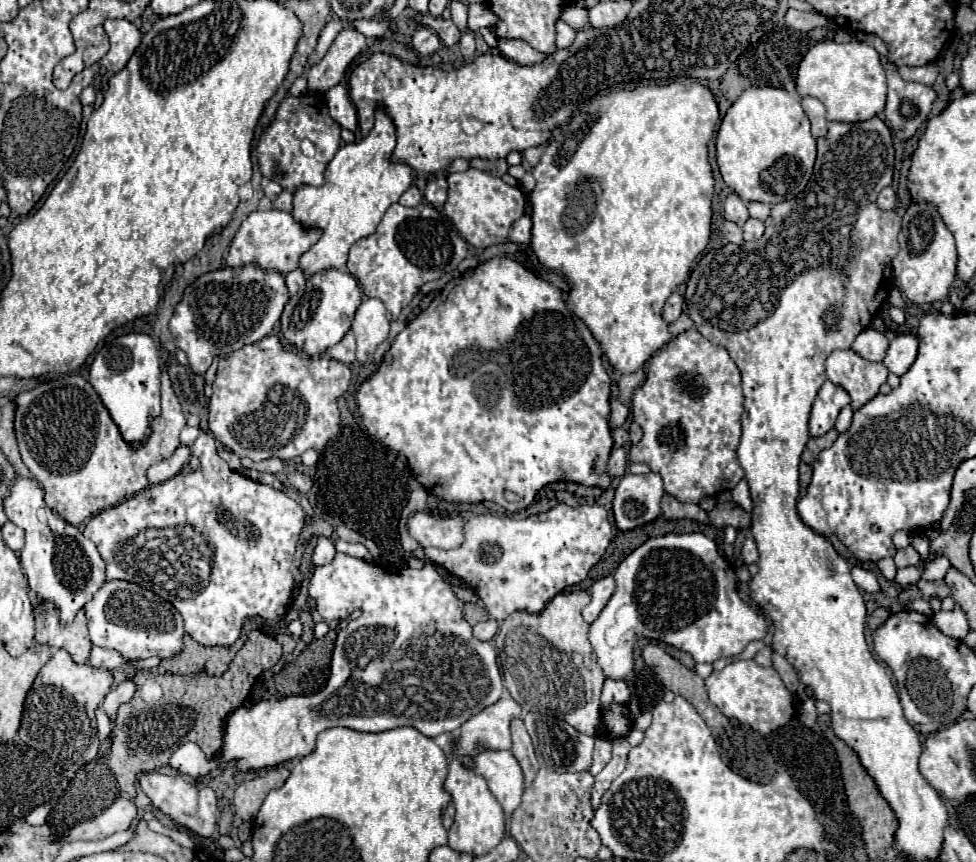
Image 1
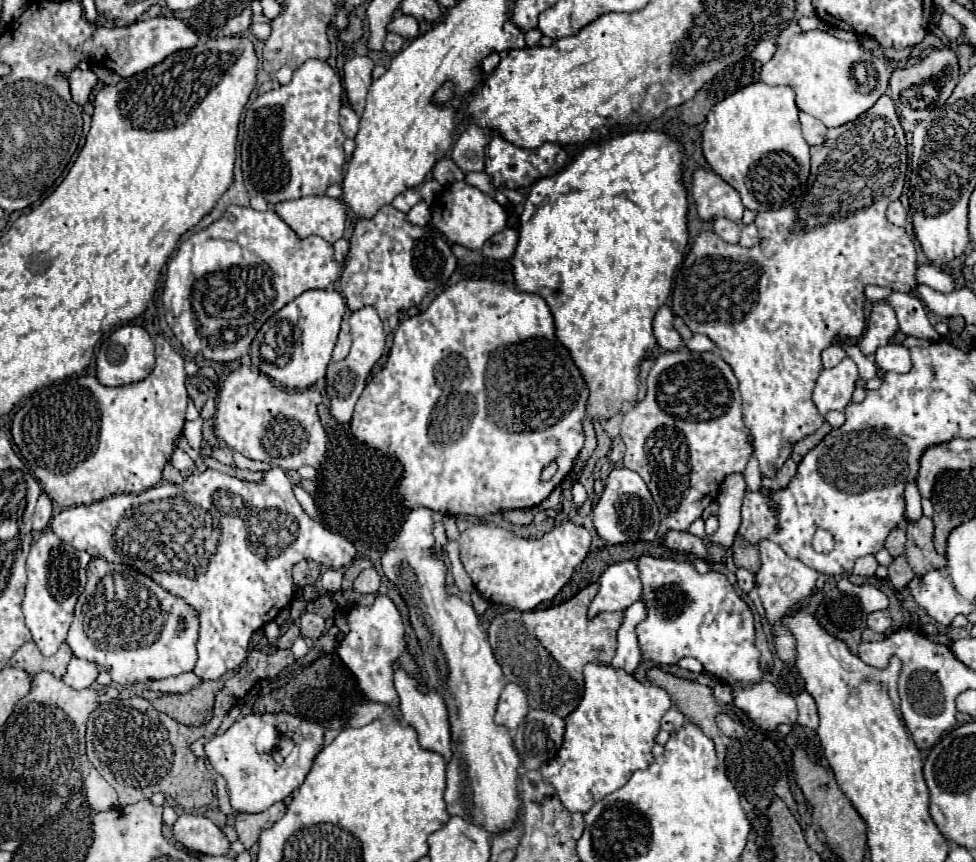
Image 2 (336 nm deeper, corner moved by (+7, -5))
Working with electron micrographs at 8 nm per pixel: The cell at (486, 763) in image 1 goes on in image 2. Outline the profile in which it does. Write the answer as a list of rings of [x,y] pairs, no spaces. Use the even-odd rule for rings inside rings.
[[[396,671],[394,675],[394,687],[396,687],[396,693],[400,697],[400,711],[402,711],[402,719],[404,723],[408,723],[410,727],[416,729],[418,733],[418,741],[420,741],[420,747],[422,749],[428,749],[428,751],[434,751],[434,753],[440,753],[446,761],[450,761],[452,757],[452,743],[450,743],[450,721],[448,721],[448,709],[446,709],[446,703],[444,699],[434,691],[430,689],[428,693],[420,693],[416,689],[416,681],[412,677],[408,677],[404,671]]]

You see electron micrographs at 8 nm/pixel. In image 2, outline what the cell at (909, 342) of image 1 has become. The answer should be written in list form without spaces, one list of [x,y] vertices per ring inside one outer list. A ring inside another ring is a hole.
[[[888,343],[884,347],[880,347],[876,353],[876,365],[888,373],[908,373],[912,369],[912,363],[910,363],[910,353],[904,345],[896,345],[896,343]]]

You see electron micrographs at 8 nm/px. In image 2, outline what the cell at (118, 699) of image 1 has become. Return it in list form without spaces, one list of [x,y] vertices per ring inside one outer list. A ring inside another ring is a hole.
[[[182,673],[182,675],[176,675],[176,677],[148,681],[148,689],[160,691],[160,693],[186,693],[198,683],[200,683],[200,679],[194,673]]]

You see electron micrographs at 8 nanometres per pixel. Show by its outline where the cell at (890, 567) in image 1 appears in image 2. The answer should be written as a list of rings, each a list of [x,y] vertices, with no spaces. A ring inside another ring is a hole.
[[[864,555],[864,557],[860,557],[860,559],[856,561],[852,573],[856,573],[856,575],[864,575],[864,577],[872,577],[872,575],[876,573],[876,569],[878,569],[878,561],[876,561],[876,557],[874,557],[874,555]]]

